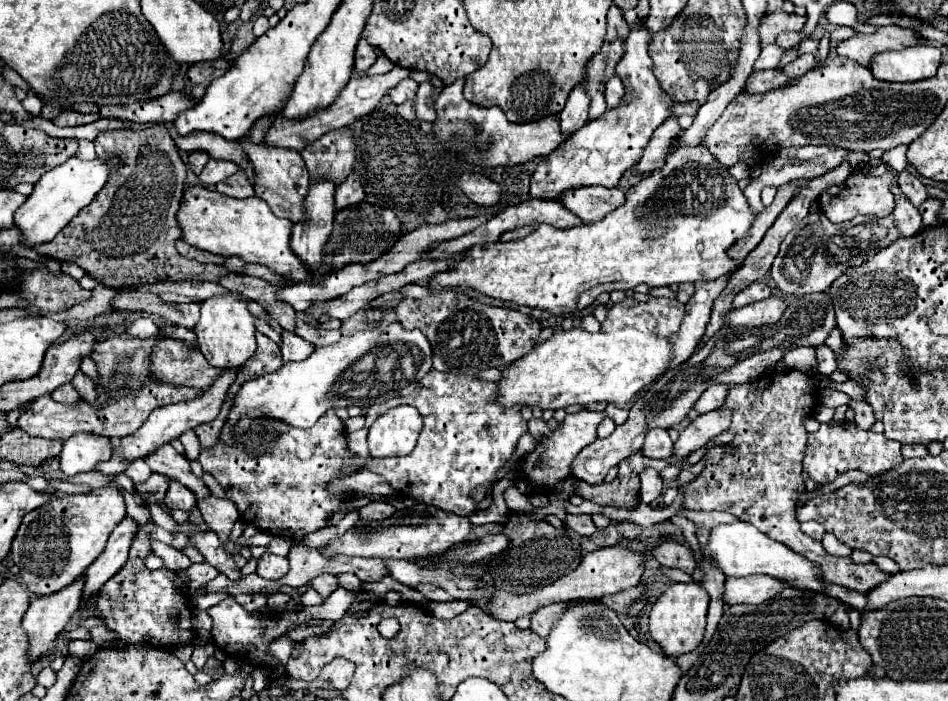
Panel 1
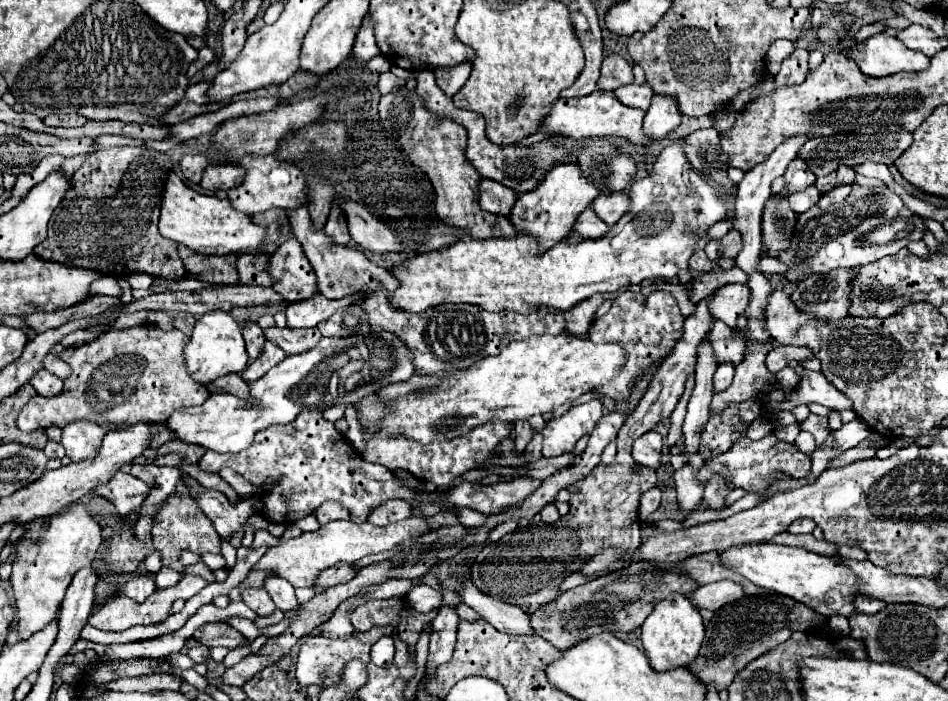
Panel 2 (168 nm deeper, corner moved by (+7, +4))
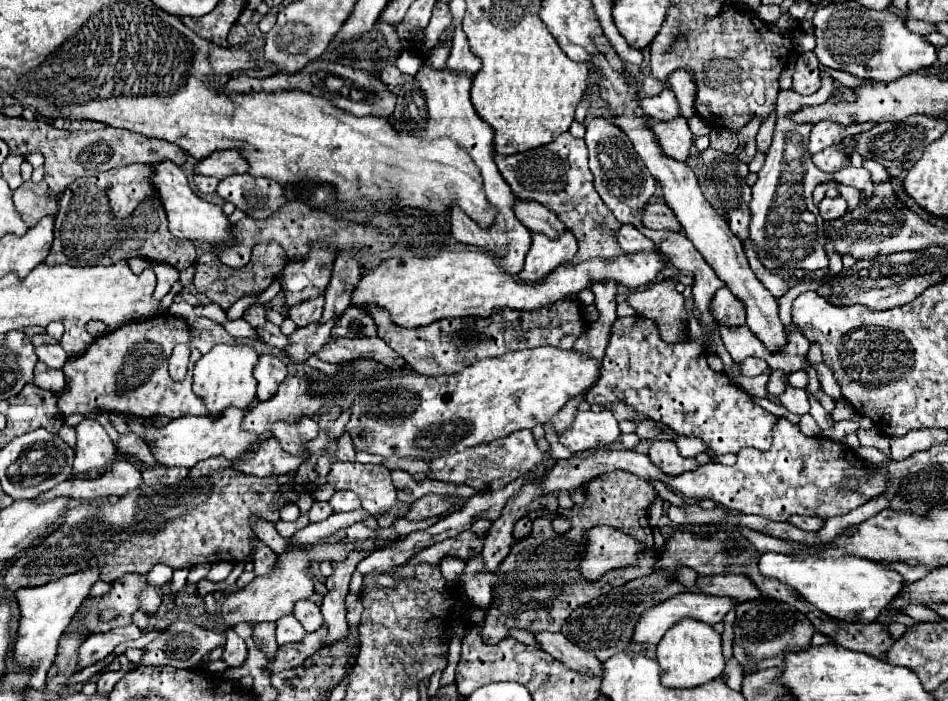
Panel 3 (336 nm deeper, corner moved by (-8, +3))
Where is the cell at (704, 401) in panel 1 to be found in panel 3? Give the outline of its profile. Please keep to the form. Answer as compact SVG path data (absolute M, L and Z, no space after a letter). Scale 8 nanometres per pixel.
M745 358L741 364L739 364L739 372L741 376L759 376L767 370L767 362L761 360L761 358Z

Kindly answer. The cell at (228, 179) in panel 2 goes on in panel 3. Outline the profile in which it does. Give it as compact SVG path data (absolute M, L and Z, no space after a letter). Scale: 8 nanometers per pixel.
M233 174L231 178L223 178L217 186L217 194L253 218L267 218L285 204L281 184L251 174Z

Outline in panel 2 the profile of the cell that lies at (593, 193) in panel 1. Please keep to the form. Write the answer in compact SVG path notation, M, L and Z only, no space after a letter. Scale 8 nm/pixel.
M612 193L612 195L598 195L592 203L592 209L596 215L608 223L614 225L620 221L622 215L630 211L630 197L626 193Z

